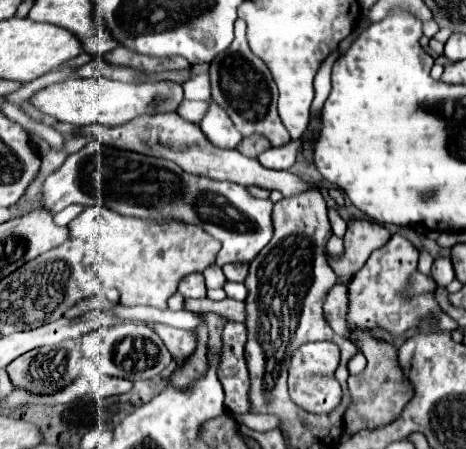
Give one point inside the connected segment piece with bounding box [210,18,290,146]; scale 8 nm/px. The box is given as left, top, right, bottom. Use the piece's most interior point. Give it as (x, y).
(242, 86)

